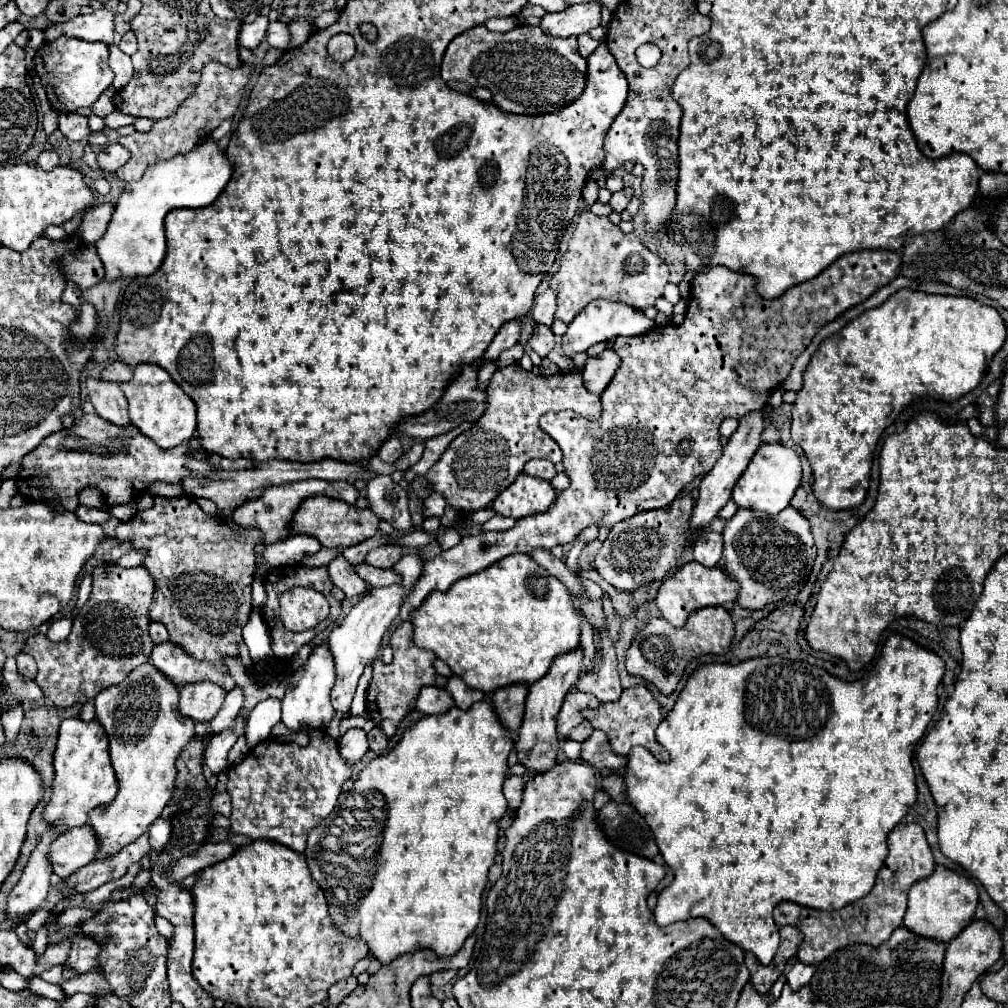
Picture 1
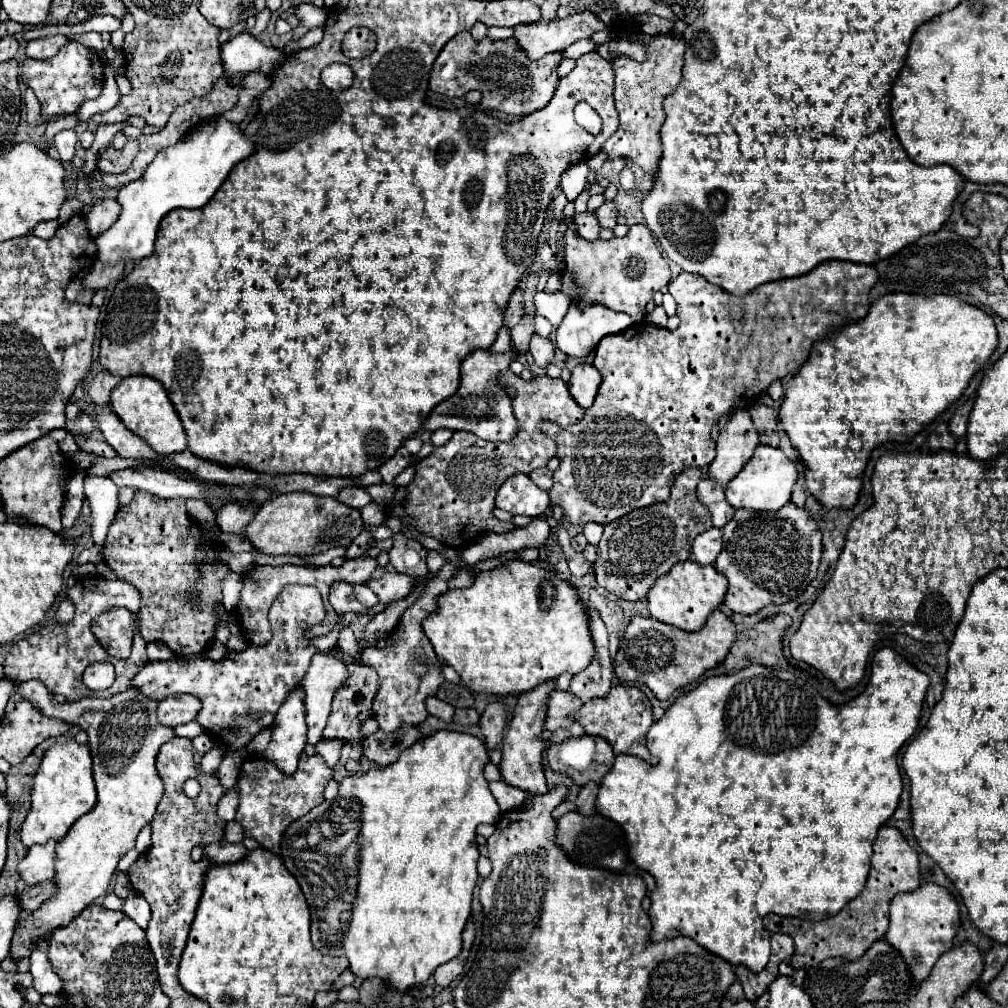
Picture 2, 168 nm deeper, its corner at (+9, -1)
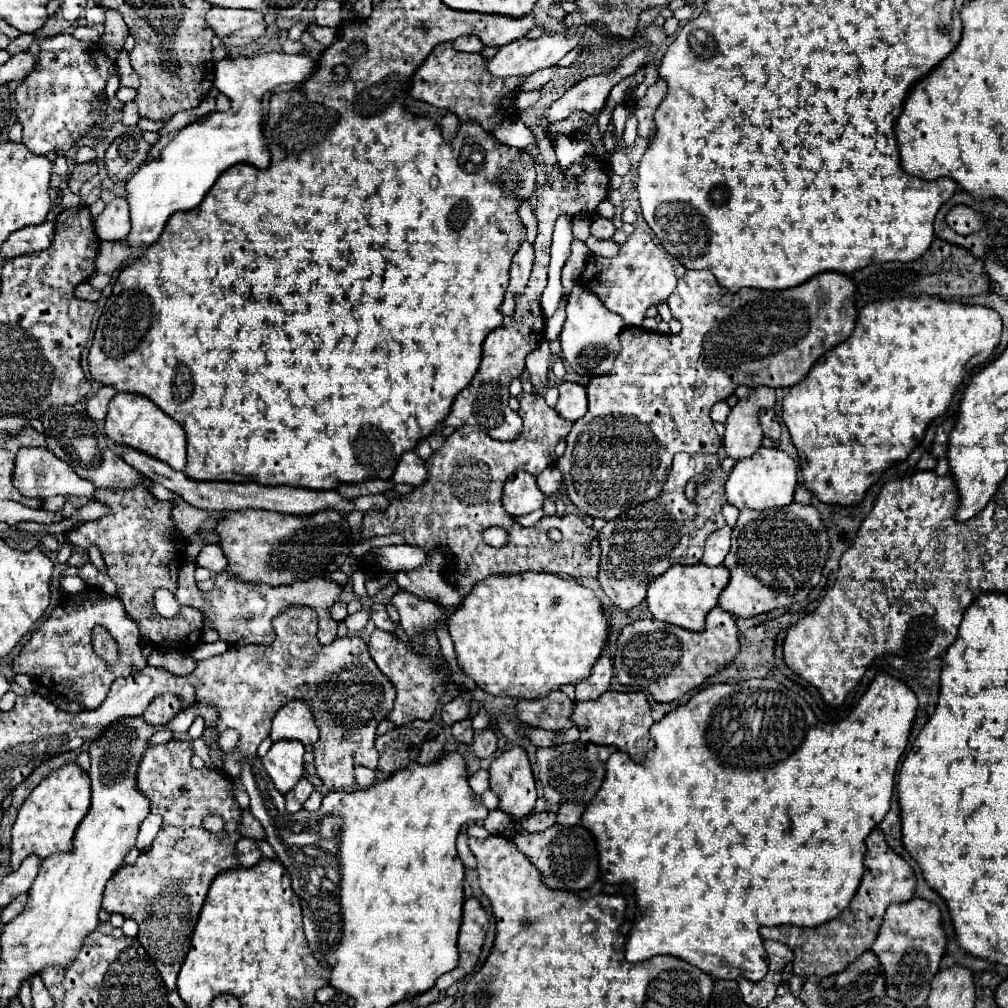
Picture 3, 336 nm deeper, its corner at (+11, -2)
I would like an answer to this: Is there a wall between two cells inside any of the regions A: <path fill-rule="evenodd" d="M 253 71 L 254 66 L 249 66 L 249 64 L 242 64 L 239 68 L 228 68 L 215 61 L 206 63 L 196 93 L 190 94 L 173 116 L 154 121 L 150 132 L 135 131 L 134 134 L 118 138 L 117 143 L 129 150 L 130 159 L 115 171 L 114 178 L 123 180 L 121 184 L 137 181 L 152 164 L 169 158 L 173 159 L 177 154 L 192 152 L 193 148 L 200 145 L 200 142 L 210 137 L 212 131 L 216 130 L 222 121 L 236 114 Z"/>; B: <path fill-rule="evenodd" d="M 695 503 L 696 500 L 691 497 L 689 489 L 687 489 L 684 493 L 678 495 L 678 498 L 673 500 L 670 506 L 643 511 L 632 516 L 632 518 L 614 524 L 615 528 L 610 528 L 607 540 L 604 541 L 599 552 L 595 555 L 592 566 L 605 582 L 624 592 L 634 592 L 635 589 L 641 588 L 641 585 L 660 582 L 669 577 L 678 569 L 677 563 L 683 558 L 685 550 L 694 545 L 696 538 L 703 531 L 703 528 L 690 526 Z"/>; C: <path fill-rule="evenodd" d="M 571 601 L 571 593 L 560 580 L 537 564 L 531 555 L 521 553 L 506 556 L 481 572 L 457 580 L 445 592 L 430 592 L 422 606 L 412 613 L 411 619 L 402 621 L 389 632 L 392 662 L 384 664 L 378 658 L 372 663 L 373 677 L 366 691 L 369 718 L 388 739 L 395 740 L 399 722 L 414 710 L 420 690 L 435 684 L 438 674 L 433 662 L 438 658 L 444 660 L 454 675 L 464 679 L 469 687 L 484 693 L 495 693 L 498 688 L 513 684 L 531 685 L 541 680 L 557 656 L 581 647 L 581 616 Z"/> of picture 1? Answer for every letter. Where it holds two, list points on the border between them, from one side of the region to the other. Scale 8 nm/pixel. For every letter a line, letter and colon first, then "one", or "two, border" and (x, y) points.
A: one
B: one
C: two, border (411, 618), (413, 626), (412, 641), (418, 647), (430, 649), (437, 658)

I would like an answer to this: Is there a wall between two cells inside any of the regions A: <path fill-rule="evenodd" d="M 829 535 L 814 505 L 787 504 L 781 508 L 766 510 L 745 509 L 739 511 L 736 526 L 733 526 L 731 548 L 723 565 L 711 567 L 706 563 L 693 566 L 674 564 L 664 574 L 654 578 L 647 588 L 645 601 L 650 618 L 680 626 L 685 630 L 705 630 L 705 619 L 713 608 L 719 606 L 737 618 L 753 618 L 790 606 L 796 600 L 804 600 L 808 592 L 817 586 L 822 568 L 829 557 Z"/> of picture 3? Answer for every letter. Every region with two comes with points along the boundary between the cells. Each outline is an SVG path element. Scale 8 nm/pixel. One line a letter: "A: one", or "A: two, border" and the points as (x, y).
A: two, border (722, 565), (729, 572), (729, 582), (718, 596), (719, 605)

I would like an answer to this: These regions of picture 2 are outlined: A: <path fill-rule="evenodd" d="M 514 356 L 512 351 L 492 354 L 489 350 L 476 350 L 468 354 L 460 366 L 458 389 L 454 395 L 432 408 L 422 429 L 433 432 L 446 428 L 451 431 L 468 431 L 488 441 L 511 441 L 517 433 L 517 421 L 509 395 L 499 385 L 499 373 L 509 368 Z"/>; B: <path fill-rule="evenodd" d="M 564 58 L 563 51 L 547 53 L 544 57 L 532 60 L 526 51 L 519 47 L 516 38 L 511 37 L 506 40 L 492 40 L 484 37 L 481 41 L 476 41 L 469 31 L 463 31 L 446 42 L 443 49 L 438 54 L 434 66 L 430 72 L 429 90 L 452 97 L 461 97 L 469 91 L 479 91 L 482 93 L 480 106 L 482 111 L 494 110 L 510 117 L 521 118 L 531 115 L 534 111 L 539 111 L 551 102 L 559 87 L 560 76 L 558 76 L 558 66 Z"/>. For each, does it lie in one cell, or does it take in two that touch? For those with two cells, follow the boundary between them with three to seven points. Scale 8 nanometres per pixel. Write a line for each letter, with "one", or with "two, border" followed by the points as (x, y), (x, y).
A: one
B: one

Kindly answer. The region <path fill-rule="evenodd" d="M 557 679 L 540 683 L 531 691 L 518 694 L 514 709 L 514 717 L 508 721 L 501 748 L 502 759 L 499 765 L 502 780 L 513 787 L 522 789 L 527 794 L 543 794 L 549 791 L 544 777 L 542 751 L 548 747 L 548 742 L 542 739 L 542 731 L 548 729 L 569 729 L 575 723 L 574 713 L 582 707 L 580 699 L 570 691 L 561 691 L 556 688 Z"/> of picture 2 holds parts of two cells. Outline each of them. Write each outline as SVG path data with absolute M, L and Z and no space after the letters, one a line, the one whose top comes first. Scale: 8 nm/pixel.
M556 680L540 683L531 691L525 691L525 693L517 695L514 717L508 721L503 744L499 747L502 750L502 762L499 765L502 780L513 787L522 789L527 794L543 794L549 791L542 763L542 751L544 751L545 747L548 747L548 742L542 739L542 731L545 730L544 723L548 711L550 692L557 689Z
M553 689L548 699L548 711L544 723L545 729L553 732L556 729L569 729L575 723L574 713L582 707L580 699L570 691Z

